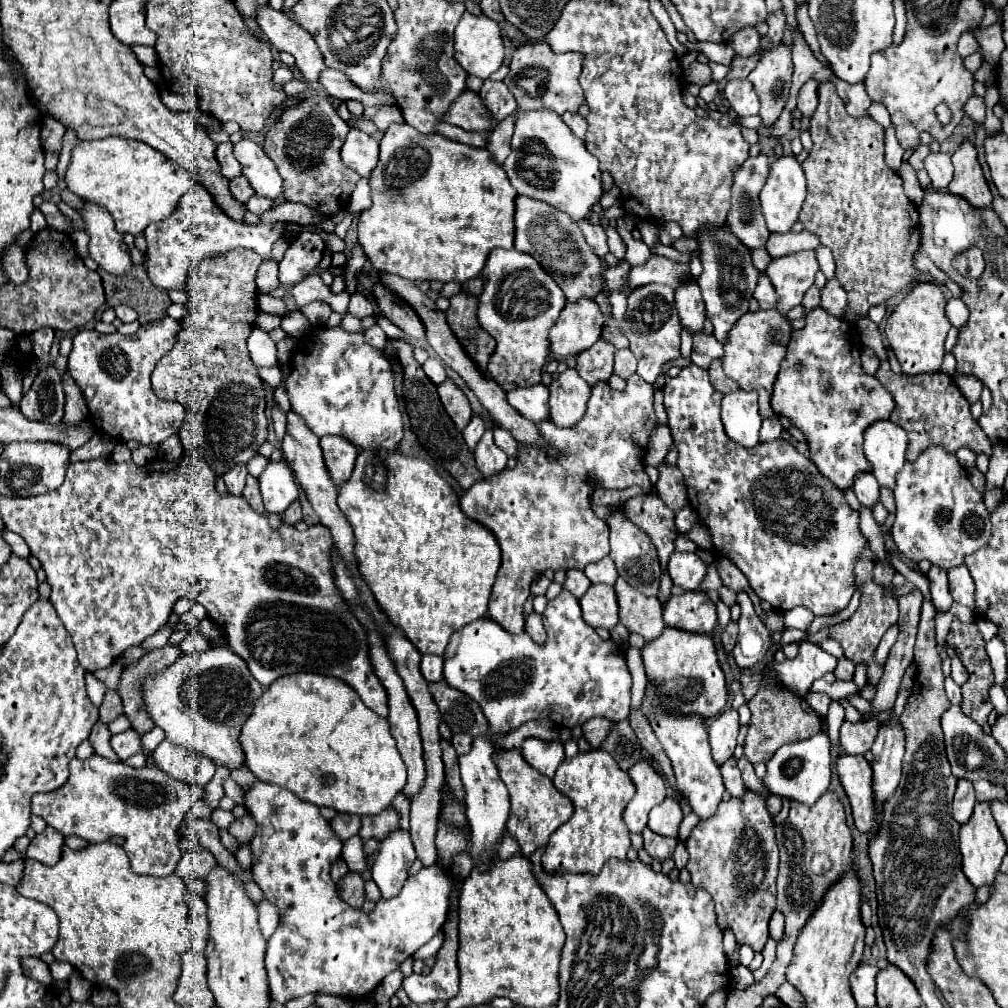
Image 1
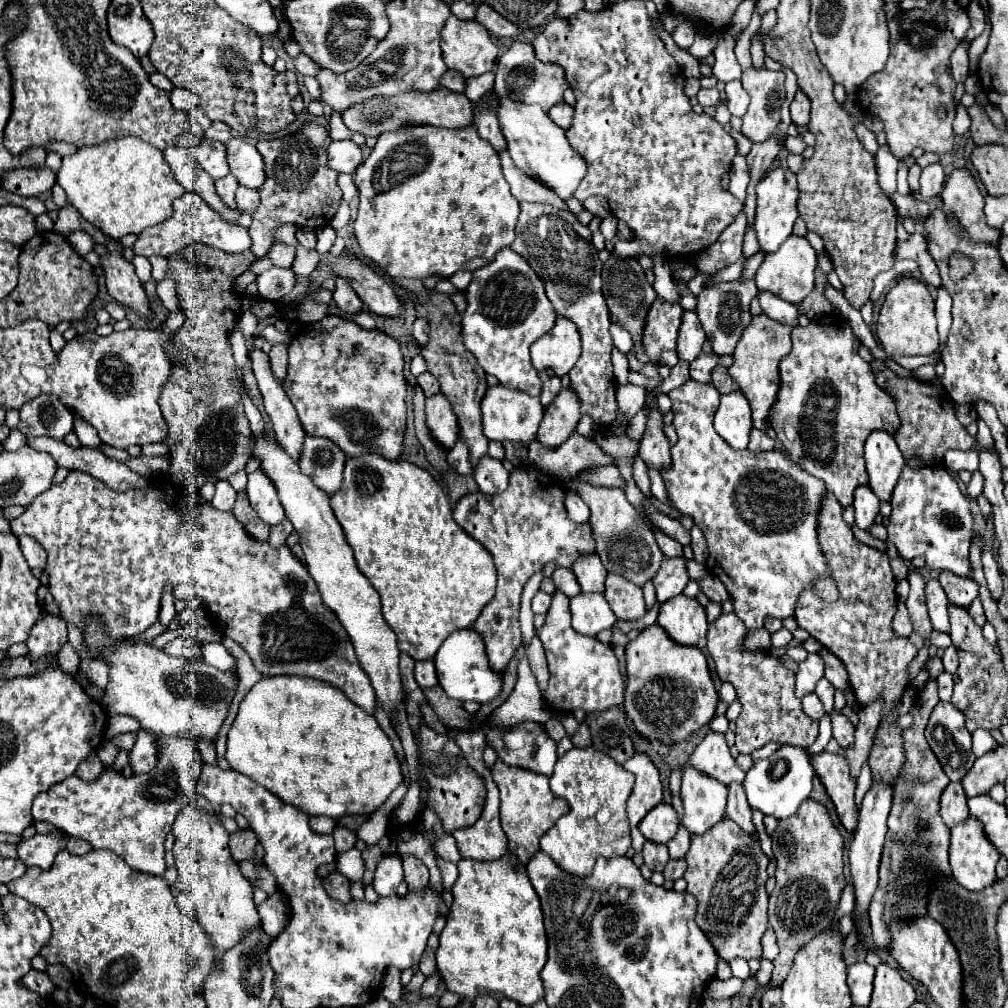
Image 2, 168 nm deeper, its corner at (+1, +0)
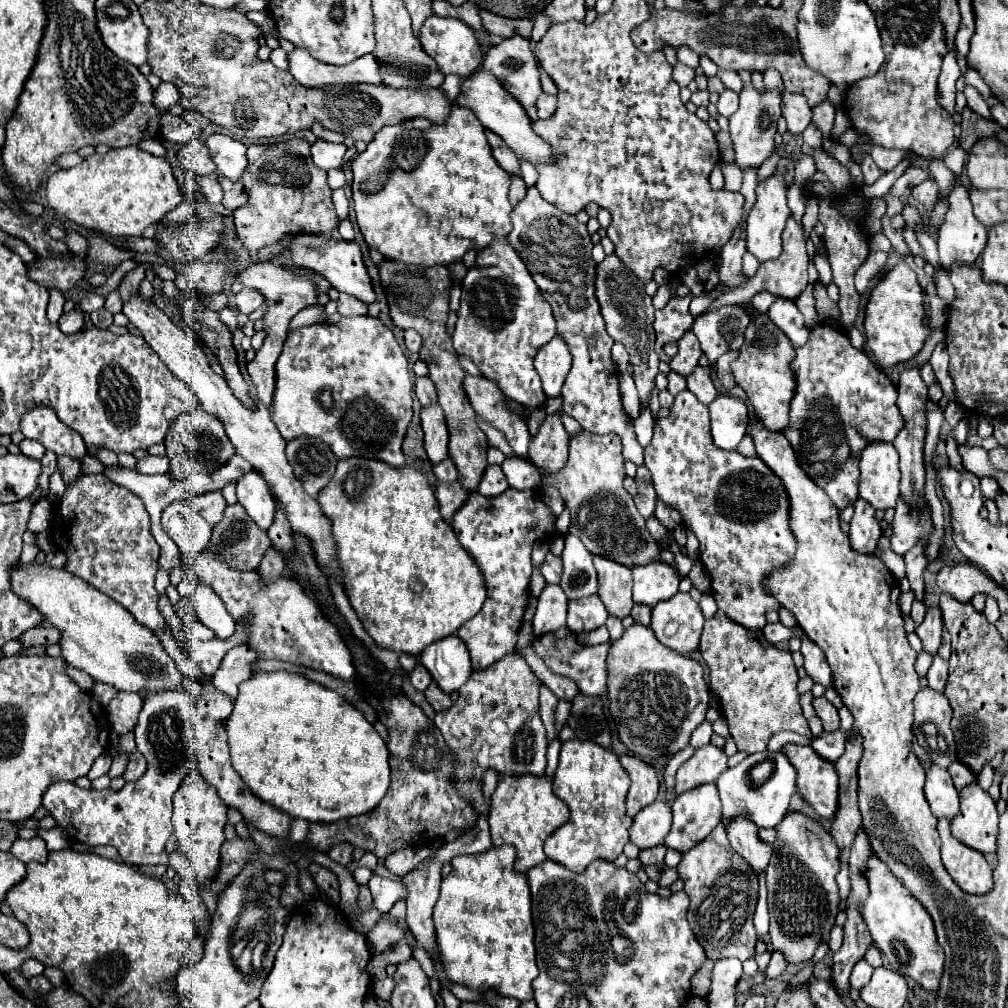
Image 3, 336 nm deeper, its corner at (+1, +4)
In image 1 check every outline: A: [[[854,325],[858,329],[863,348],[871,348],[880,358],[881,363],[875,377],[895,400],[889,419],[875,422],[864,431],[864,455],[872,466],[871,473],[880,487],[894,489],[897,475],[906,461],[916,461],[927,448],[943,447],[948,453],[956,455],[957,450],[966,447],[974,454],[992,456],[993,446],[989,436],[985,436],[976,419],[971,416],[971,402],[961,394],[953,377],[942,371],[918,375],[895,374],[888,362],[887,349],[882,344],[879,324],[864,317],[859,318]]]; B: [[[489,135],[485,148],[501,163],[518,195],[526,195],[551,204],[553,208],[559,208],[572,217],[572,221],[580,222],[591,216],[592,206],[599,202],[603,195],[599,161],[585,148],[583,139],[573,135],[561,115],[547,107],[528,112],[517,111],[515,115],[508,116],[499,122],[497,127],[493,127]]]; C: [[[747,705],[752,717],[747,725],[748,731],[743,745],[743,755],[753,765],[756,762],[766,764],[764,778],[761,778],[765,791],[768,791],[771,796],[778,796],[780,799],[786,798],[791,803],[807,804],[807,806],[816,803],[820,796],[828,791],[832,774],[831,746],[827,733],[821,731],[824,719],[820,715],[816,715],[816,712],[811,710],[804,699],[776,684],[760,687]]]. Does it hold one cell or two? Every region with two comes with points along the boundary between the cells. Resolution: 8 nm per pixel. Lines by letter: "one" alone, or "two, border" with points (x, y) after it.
A: two, border (889, 418), (906, 433), (906, 460)
B: two, border (515, 115), (509, 141), (510, 150), (502, 163)
C: two, border (821, 731), (805, 739), (783, 743), (764, 762)

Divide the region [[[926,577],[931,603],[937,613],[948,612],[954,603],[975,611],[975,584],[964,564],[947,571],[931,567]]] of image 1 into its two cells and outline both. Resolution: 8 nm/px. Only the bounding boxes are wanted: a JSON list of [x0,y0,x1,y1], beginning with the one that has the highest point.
[[947,564,975,611],[926,567,954,613]]

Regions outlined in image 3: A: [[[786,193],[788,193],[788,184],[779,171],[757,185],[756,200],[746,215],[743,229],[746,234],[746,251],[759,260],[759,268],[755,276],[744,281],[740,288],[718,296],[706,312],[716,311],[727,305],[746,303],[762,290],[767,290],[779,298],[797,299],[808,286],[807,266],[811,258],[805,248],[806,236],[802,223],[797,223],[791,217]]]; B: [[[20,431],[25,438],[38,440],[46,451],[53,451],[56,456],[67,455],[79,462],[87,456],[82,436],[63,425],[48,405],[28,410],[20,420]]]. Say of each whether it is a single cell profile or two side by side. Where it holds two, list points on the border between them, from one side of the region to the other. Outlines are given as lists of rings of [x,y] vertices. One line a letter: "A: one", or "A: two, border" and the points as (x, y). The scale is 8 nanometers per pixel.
A: two, border (790, 217), (786, 220), (781, 232), (781, 250), (779, 255), (776, 258), (760, 263)
B: one

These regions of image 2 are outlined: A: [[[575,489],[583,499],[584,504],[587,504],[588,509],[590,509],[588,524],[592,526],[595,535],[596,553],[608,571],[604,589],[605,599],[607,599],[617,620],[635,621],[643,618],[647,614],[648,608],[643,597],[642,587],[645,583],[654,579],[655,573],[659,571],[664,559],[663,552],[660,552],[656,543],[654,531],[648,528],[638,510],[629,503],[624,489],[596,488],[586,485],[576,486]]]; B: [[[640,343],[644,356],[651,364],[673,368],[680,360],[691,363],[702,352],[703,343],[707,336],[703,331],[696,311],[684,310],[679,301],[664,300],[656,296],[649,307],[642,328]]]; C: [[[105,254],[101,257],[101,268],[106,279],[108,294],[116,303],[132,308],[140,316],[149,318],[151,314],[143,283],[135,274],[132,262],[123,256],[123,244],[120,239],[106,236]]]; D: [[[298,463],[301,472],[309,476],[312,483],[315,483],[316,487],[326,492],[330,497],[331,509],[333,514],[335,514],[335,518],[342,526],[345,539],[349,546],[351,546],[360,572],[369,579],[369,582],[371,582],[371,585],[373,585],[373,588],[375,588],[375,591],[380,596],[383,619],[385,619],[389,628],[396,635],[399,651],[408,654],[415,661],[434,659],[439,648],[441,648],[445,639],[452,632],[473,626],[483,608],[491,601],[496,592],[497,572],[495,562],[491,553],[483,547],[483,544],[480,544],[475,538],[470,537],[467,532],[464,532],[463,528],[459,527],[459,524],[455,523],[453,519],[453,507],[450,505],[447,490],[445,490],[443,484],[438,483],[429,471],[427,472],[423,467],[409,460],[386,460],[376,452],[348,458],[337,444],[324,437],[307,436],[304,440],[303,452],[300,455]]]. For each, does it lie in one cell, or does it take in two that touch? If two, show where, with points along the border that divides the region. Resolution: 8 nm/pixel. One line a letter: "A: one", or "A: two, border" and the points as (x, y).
A: two, border (608, 573), (610, 571), (619, 573), (641, 587)
B: two, border (684, 310), (681, 314), (675, 344), (676, 353), (680, 359)
C: one
D: two, border (348, 458), (343, 464), (342, 482), (330, 497)

